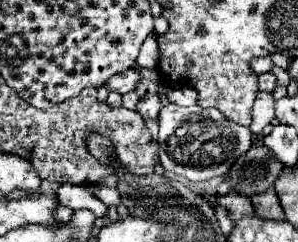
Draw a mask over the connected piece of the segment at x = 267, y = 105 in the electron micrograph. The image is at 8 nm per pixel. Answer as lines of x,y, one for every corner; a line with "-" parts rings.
257,93
257,99
253,103
253,123
251,123
251,131
253,133
261,133
265,125
269,125
275,117
275,99
273,93

